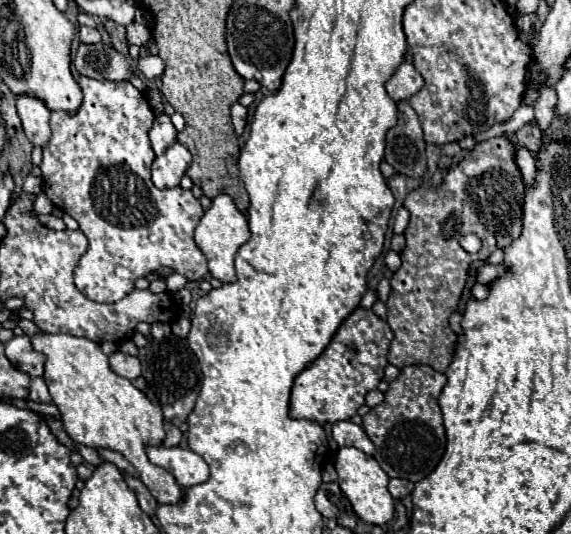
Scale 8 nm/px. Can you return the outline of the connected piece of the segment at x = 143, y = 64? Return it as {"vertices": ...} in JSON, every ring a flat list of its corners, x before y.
{"vertices":[[146,55,138,59,138,69,146,79,156,79,164,71,164,61,158,55]]}

